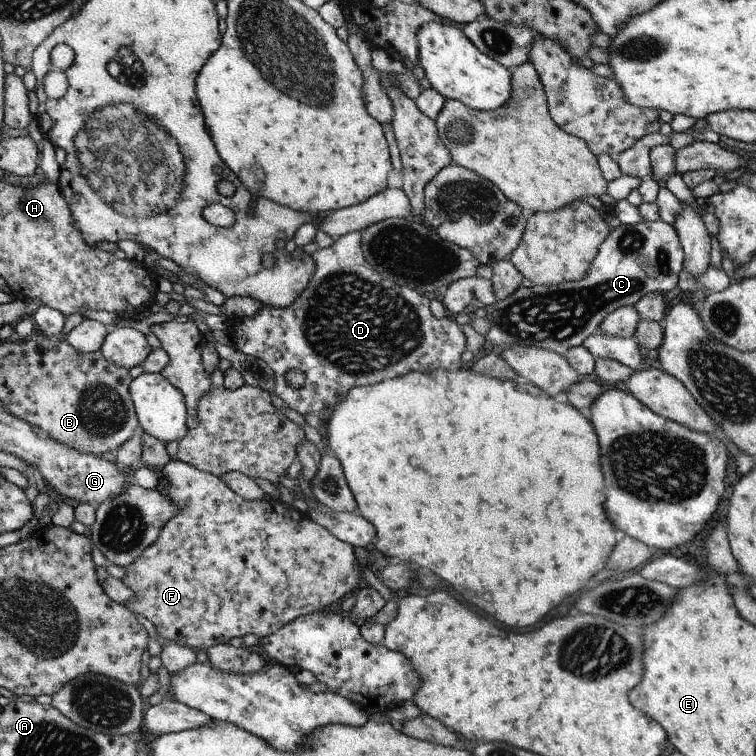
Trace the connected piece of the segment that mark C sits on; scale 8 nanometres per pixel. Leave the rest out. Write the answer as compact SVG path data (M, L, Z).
M661 219L657 222L620 225L612 229L611 234L600 244L596 258L590 262L588 274L582 280L560 282L560 284L521 286L510 296L497 301L487 313L494 323L486 337L486 348L499 351L510 348L513 344L530 345L557 352L563 357L570 348L583 344L584 339L596 332L602 321L617 308L635 305L645 294L666 292L678 286L680 272L683 270L684 250L672 224Z

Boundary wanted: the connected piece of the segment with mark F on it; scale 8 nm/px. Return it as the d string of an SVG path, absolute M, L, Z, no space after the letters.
M176 459L170 460L161 471L159 476L166 476L170 480L170 486L163 488L159 483L158 490L169 496L173 503L179 508L176 516L173 516L159 532L159 537L152 543L132 564L126 568L126 578L124 584L133 590L135 598L126 606L136 614L142 614L156 627L157 634L164 640L172 640L174 643L186 645L193 650L207 650L217 644L228 643L236 636L244 637L246 634L254 634L258 638L271 635L279 631L285 624L299 616L310 614L311 612L322 611L324 606L330 606L342 596L350 597L353 592L357 592L358 579L362 576L361 569L364 563L356 558L354 547L339 538L336 538L327 528L315 523L307 514L302 513L293 506L282 503L279 499L262 499L257 501L246 501L237 495L220 478L210 473L202 472L196 467L184 464Z

